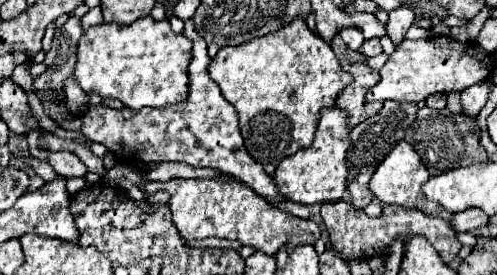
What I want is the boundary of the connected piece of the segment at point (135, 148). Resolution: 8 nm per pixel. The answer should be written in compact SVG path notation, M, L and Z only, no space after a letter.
M188 19L184 25L184 35L194 43L192 49L192 63L190 63L190 97L182 103L150 109L144 107L140 111L124 107L122 111L110 109L106 105L90 105L82 113L82 133L92 143L108 145L112 151L112 143L120 143L122 151L130 151L136 161L140 163L166 163L166 161L180 161L188 163L190 167L212 167L218 169L254 189L262 197L282 199L278 189L274 187L274 179L266 175L264 167L256 163L242 141L238 129L238 115L236 109L224 99L220 87L208 75L208 51L204 37L194 29L194 21Z

